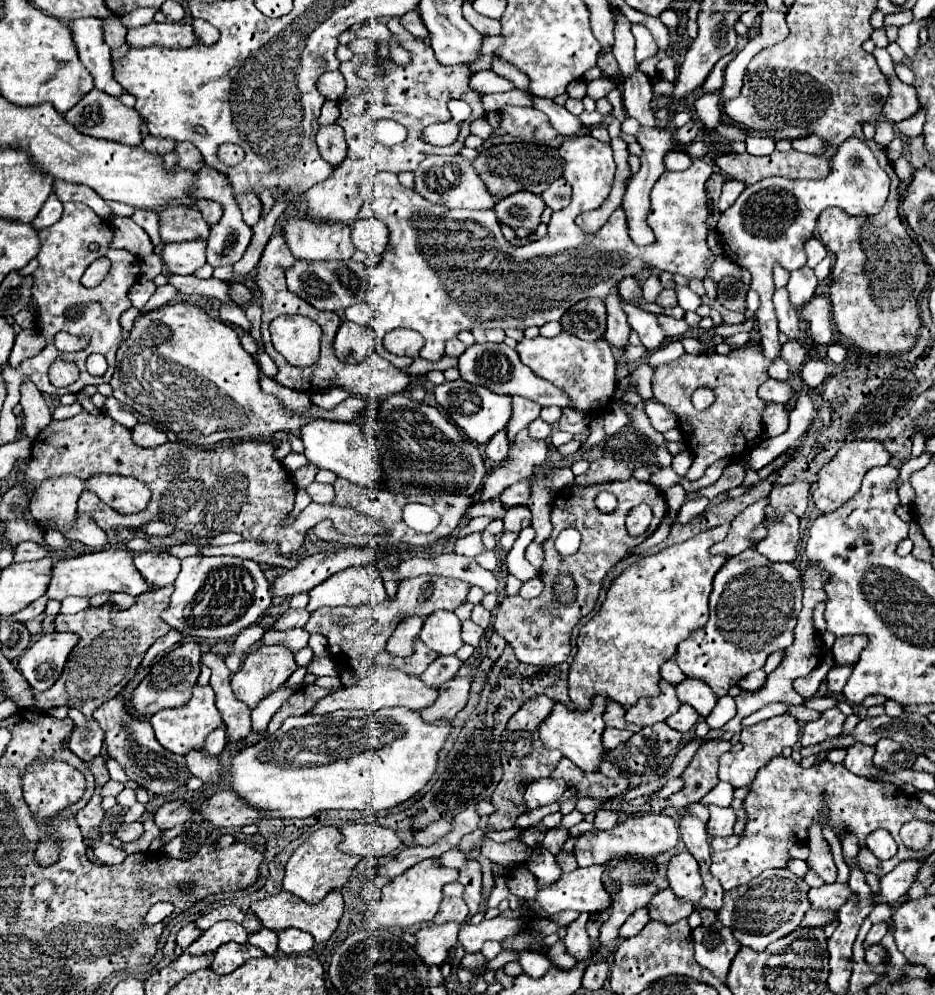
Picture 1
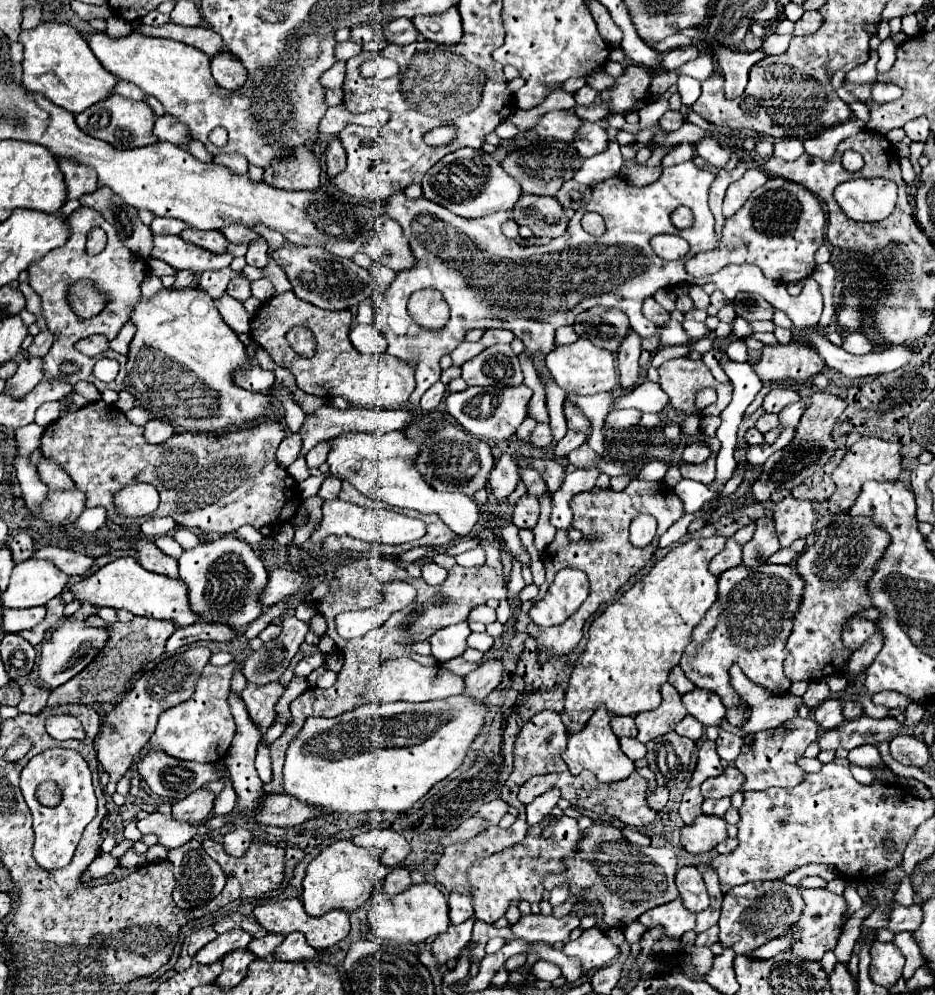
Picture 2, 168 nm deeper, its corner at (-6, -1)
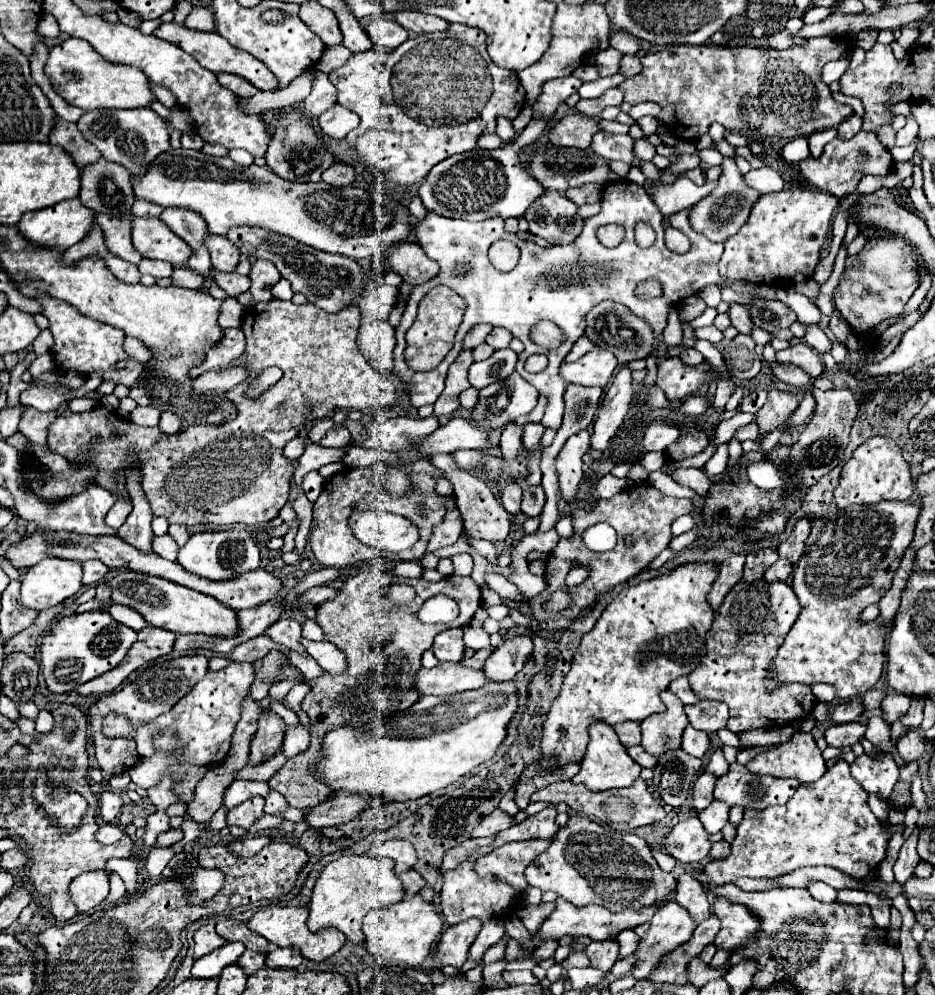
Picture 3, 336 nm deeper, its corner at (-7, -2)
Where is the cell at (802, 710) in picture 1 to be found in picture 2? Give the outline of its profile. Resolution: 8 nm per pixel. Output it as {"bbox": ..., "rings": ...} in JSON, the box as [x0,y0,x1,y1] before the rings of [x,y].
{"bbox":[814,699,844,729],"rings":[[[828,699],[822,705],[818,705],[814,709],[814,721],[818,725],[822,725],[824,729],[834,729],[838,727],[844,719],[842,719],[842,703],[838,699]]]}

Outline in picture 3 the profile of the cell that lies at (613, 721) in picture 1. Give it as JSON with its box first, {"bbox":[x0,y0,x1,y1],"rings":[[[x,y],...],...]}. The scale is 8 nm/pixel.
{"bbox":[613,722,641,748],"rings":[[[621,722],[619,726],[613,726],[613,730],[617,732],[621,744],[625,748],[629,746],[637,746],[641,742],[641,728],[639,722]]]}

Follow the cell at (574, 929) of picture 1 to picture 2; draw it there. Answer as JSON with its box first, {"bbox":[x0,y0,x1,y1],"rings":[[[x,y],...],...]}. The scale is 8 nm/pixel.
{"bbox":[562,927,618,973],"rings":[[[598,927],[584,929],[576,941],[568,941],[562,949],[568,957],[576,957],[582,961],[582,971],[590,973],[600,967],[606,967],[618,955],[618,947],[612,945],[610,939]]]}

